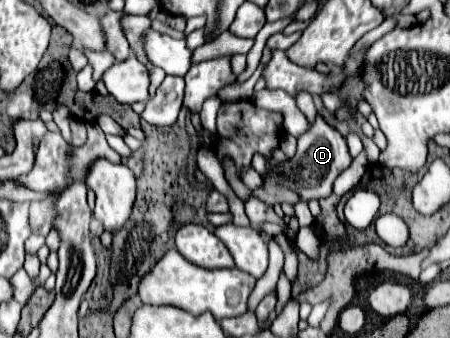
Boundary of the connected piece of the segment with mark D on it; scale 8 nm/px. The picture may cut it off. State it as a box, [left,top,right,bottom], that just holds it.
[251,116,351,206]

